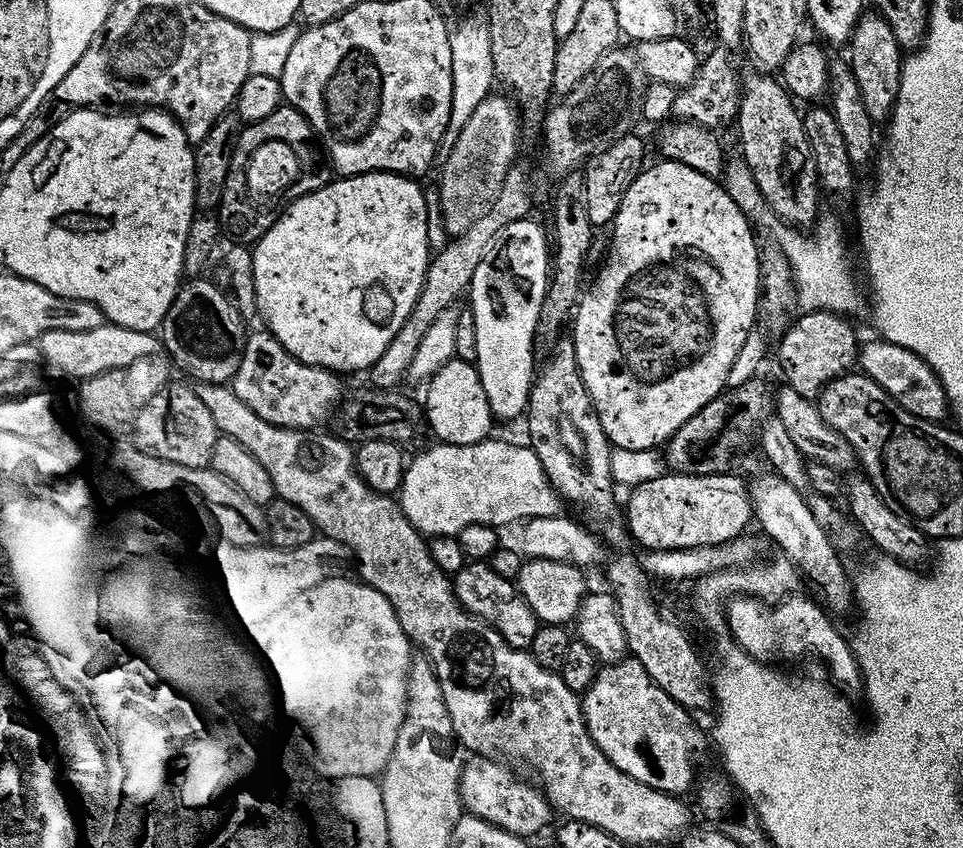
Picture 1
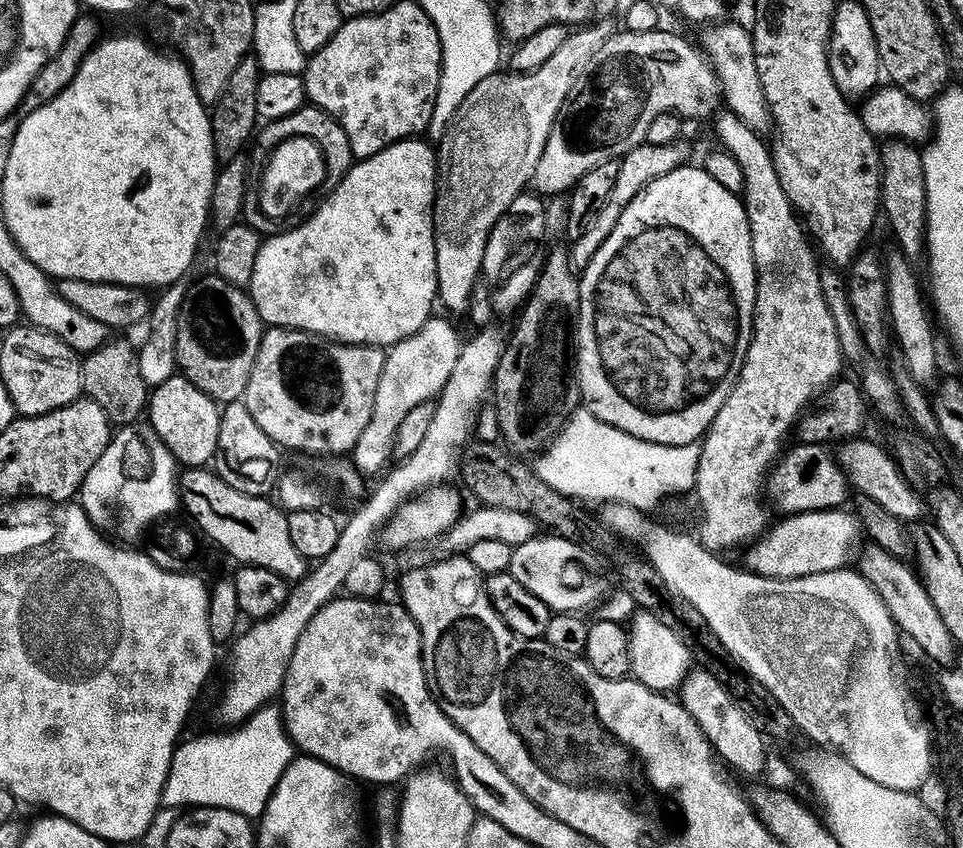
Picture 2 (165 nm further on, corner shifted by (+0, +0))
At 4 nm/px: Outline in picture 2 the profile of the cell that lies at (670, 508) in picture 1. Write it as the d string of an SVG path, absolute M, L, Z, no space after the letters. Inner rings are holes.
M793 444L772 465L766 477L766 496L771 507L780 514L841 507L850 493L850 485L835 455L822 444Z

